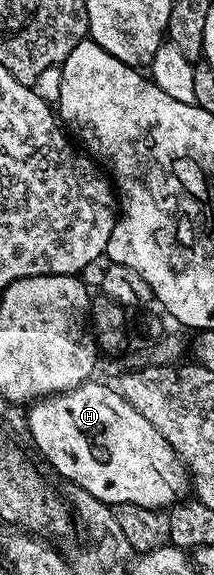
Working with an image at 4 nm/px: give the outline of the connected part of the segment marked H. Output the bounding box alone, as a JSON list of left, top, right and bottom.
[26,379,192,509]

